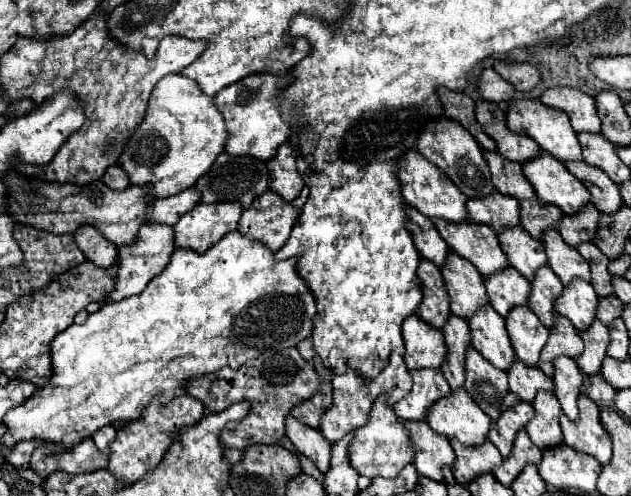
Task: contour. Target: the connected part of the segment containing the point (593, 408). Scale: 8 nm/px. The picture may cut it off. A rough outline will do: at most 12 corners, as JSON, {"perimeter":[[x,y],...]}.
{"perimeter":[[579,396],[577,420],[561,414],[563,440],[601,464],[611,460],[611,438],[599,408]]}

